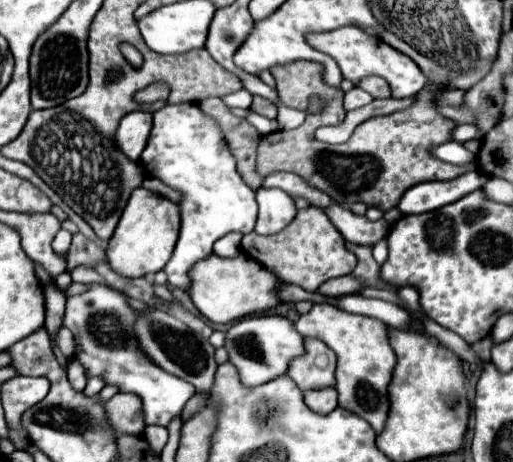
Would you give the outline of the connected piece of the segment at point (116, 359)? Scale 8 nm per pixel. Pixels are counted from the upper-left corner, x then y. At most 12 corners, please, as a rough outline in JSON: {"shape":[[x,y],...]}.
{"shape":[[91,283],[63,327],[87,379],[139,395],[145,425],[181,415],[195,387],[155,367],[121,291]]}

